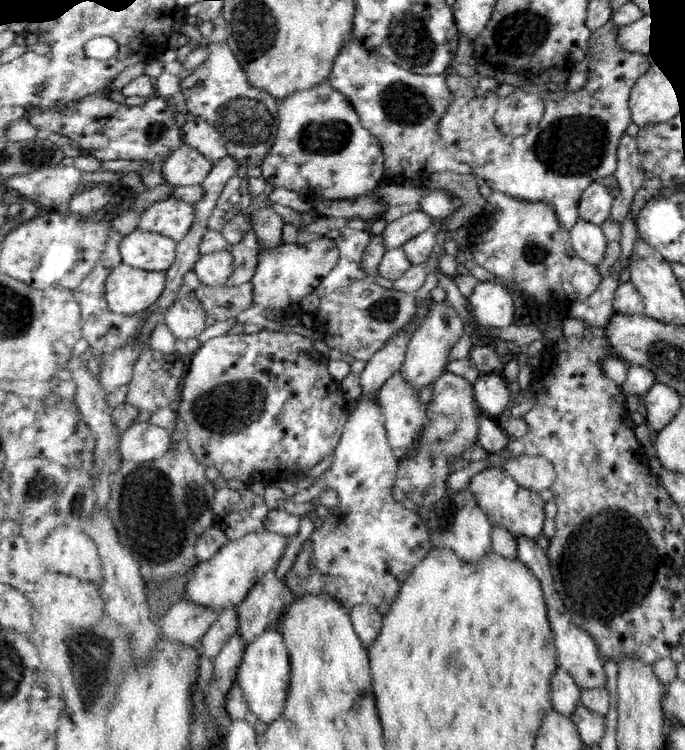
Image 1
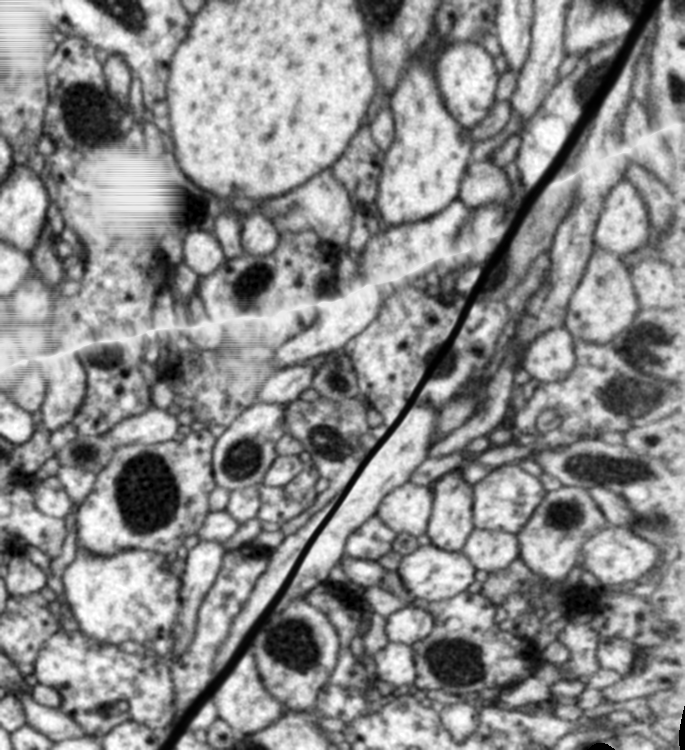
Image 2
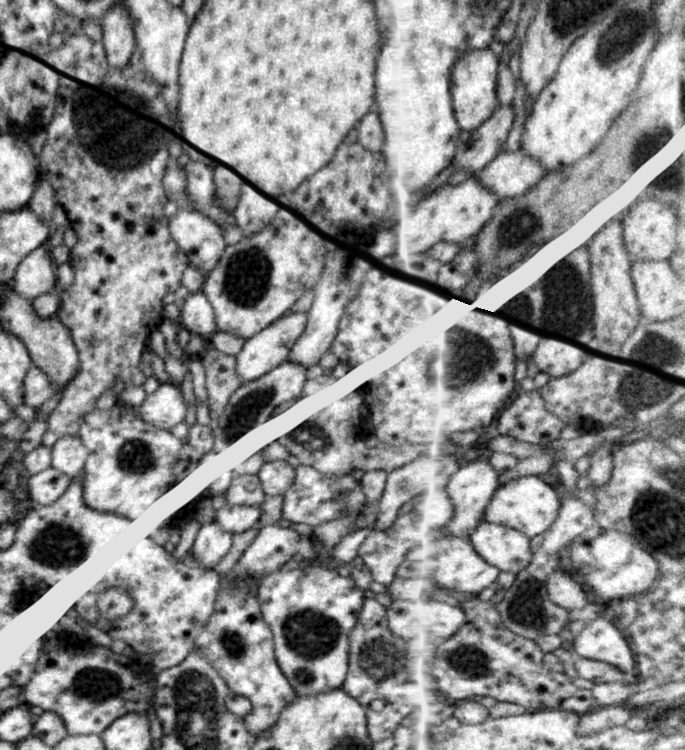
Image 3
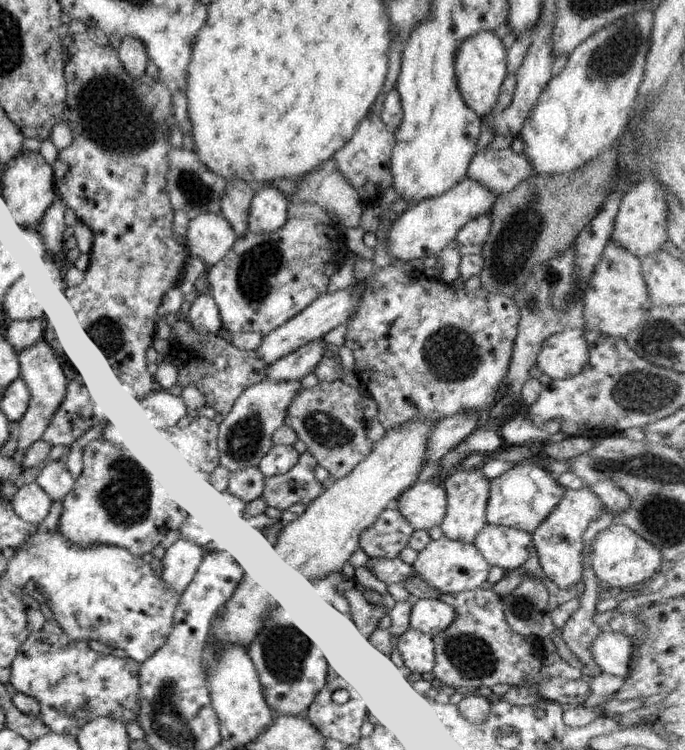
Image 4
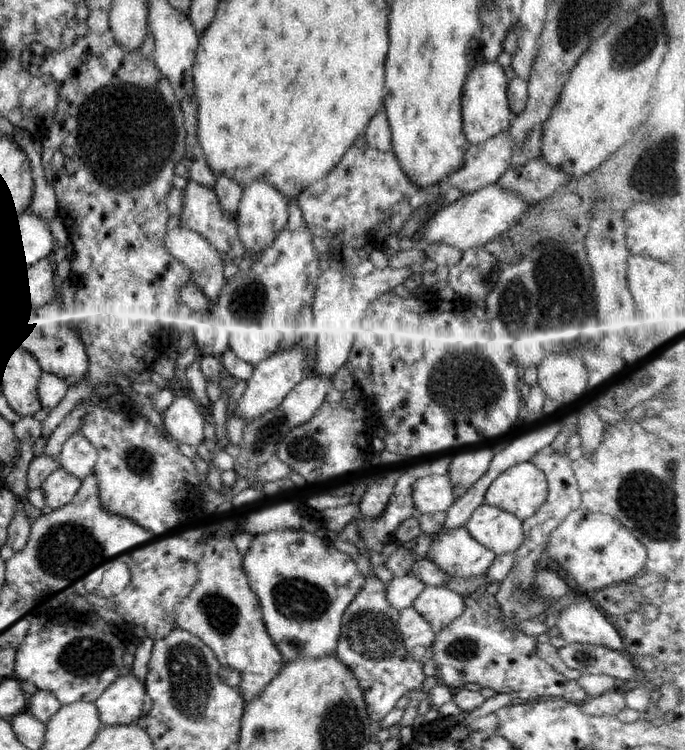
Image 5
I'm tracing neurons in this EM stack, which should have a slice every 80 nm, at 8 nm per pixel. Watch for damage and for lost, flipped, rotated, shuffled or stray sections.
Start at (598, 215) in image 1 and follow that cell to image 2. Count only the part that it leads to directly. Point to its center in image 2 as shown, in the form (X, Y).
(50, 497)

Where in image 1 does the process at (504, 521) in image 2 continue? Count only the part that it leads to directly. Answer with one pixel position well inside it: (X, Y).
(129, 290)

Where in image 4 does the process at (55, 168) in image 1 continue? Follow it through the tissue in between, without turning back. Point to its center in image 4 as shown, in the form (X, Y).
(613, 653)

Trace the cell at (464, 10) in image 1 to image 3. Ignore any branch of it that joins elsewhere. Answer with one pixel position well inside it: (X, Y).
(129, 736)

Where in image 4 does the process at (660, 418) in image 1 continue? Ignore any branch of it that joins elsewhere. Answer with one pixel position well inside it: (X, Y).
(28, 298)

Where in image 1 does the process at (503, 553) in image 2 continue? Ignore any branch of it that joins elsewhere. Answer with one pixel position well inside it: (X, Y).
(140, 248)

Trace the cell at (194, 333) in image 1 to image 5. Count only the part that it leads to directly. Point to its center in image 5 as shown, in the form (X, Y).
(469, 462)

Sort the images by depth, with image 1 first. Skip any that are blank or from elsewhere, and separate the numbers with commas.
1, 5, 3, 4, 2

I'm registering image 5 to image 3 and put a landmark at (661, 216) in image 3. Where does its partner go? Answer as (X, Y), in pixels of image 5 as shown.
(657, 217)

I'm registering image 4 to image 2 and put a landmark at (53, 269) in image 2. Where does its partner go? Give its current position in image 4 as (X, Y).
(62, 259)

